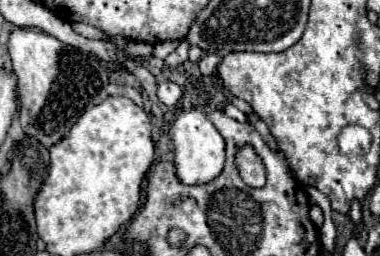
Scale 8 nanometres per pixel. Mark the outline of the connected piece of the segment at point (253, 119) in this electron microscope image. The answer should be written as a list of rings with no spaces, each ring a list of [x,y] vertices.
[[[246,113],[246,115],[248,115],[248,121],[250,121],[250,123],[252,123],[252,125],[254,125],[258,131],[260,131],[260,135],[262,135],[262,137],[268,141],[268,145],[270,145],[270,147],[276,151],[276,147],[278,147],[278,145],[276,145],[276,141],[274,141],[274,137],[270,135],[270,131],[268,131],[266,123],[264,123],[264,121],[262,121],[262,119],[260,119],[256,113]]]

